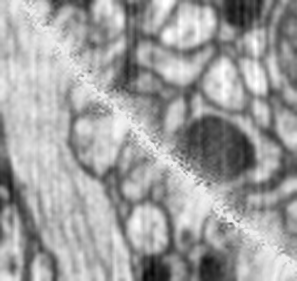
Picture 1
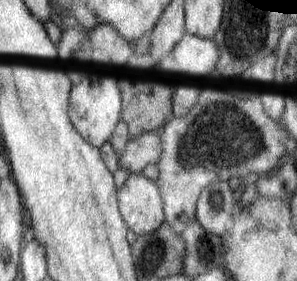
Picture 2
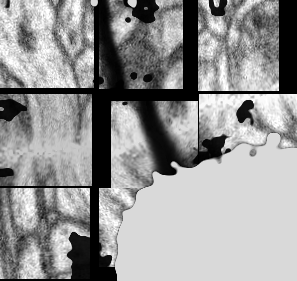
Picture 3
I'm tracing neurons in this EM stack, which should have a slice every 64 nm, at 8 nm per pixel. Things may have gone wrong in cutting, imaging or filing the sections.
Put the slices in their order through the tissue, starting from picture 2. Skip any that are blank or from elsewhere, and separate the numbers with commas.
2, 1, 3

